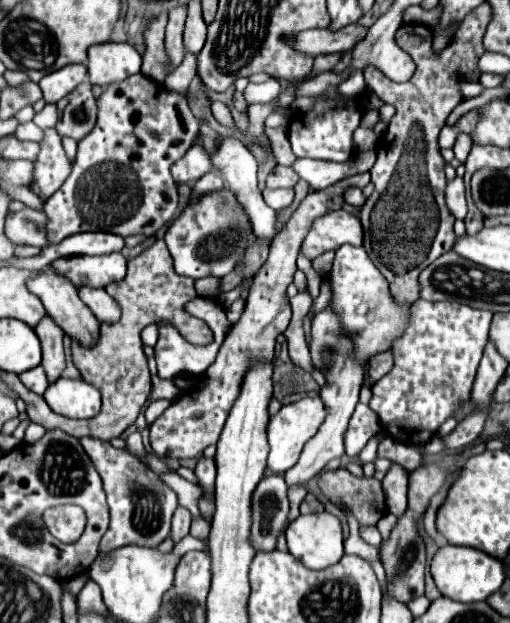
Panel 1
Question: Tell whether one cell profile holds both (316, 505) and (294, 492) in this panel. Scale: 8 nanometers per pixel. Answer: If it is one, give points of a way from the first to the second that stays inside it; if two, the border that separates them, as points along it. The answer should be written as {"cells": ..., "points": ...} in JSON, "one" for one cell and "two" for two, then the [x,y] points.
{"cells":"two","points":[[300,515],[299,507],[301,501],[307,496],[307,493]]}

